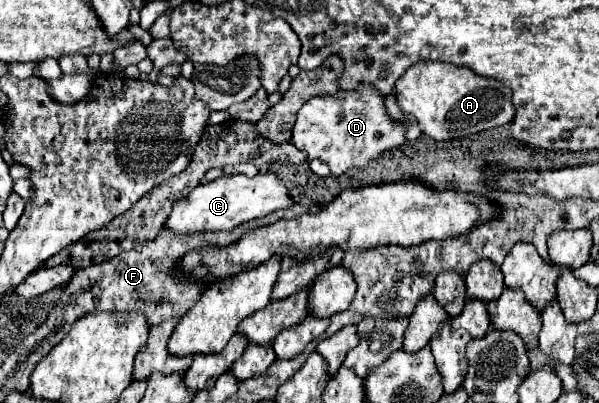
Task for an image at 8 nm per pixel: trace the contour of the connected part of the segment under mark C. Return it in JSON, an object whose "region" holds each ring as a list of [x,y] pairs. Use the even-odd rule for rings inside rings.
{"region":[[[258,173],[256,177],[246,175],[230,175],[218,177],[212,183],[202,183],[190,191],[186,199],[174,203],[172,213],[166,221],[166,227],[178,233],[194,233],[194,231],[230,231],[240,223],[246,223],[256,217],[266,217],[276,209],[286,209],[294,205],[288,187],[276,177],[276,173]]]}

